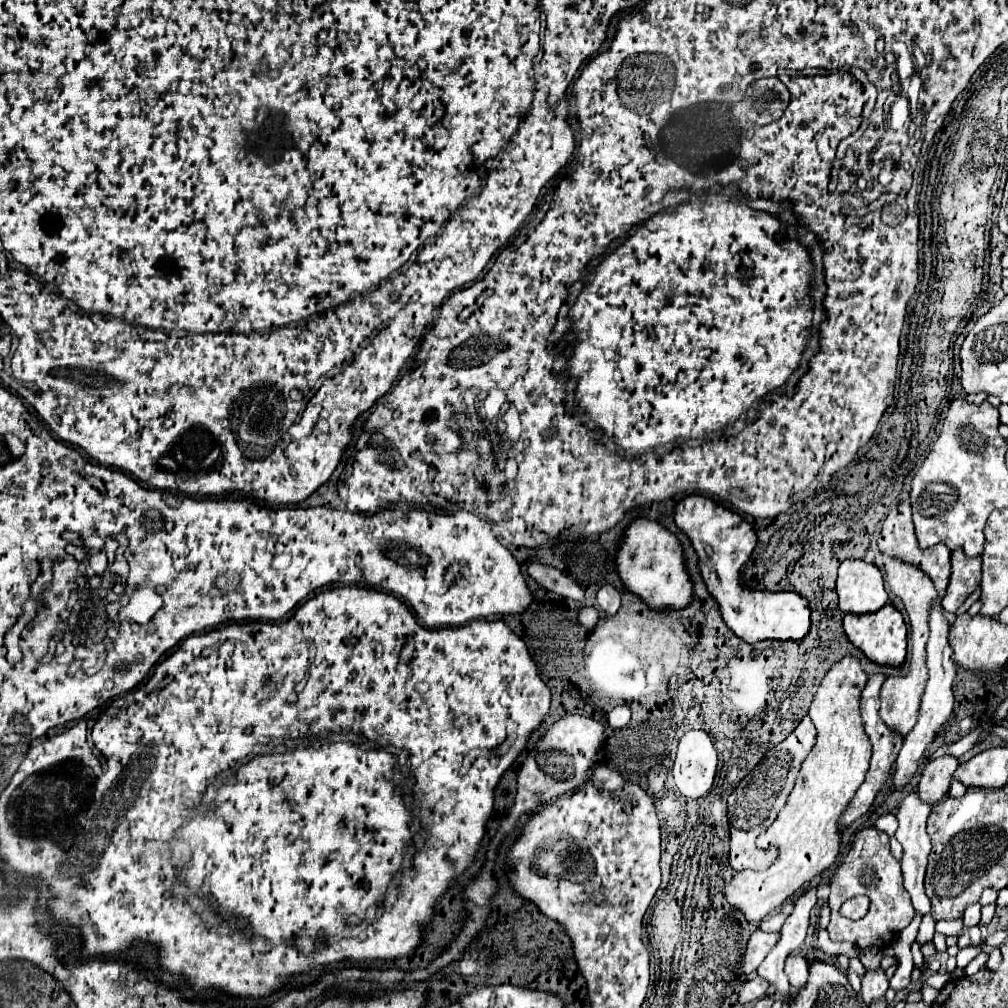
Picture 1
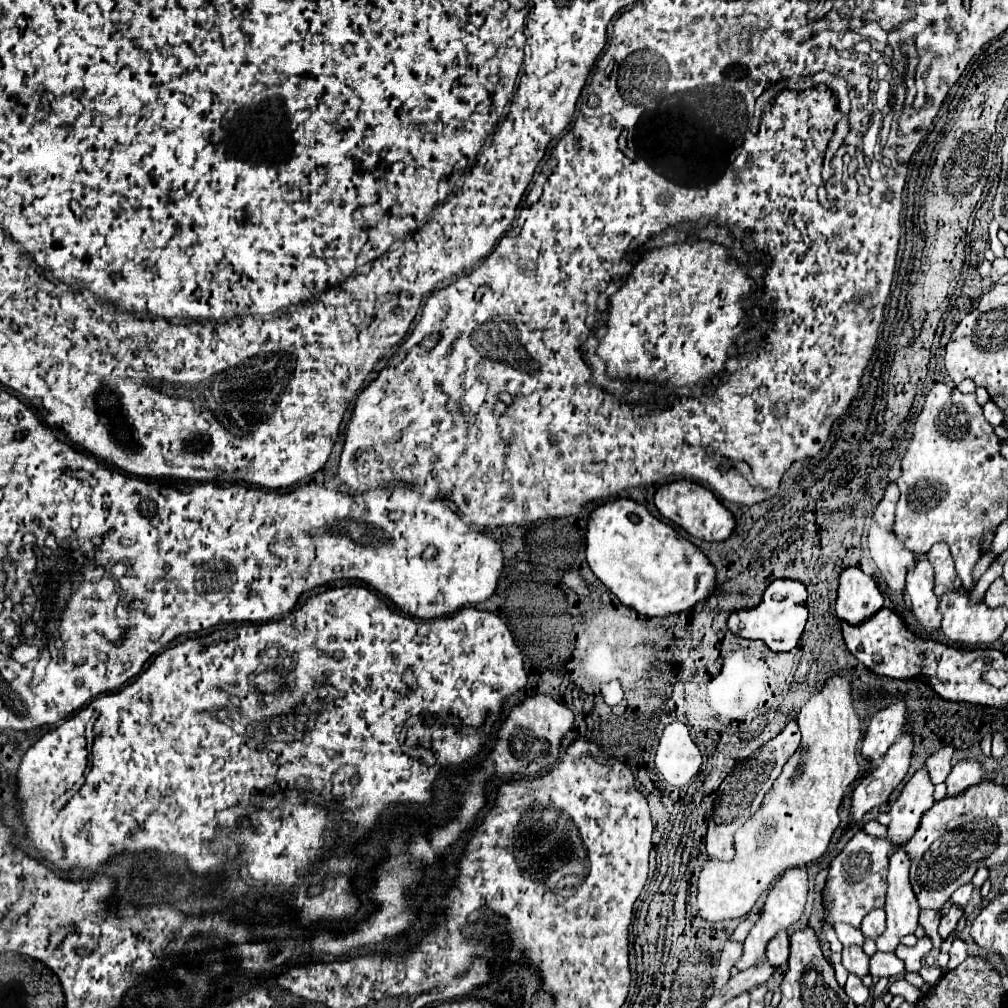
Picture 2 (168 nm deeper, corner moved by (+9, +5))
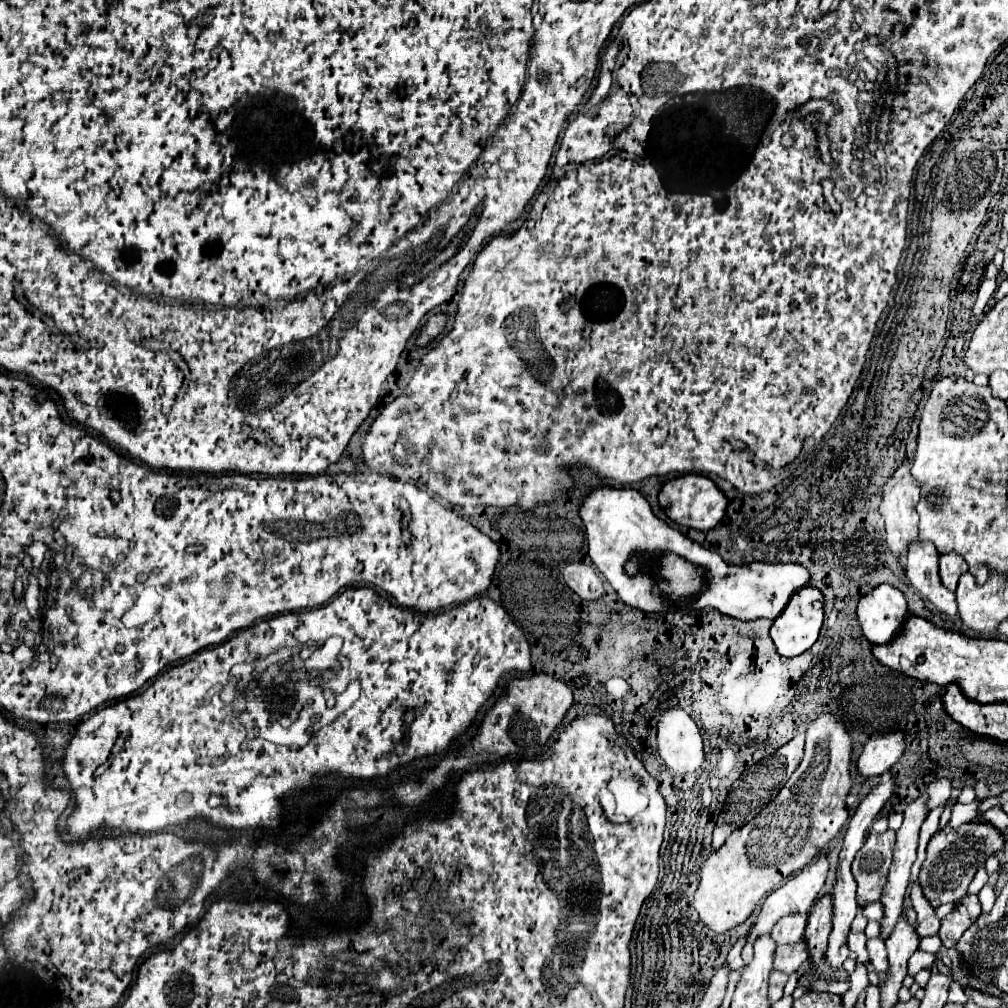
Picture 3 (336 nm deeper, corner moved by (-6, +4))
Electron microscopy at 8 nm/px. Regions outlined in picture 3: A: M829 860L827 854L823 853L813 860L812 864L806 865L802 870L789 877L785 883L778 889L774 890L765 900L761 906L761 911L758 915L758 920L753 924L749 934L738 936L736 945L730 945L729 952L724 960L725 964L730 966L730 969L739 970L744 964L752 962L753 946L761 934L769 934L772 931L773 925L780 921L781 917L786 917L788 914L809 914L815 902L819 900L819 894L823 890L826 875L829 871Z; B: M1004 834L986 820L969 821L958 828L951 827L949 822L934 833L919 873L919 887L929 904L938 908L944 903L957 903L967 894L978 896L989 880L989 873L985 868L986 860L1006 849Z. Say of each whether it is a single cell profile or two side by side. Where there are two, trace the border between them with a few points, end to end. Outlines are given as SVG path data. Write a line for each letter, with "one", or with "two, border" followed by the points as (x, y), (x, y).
A: two, border (747, 935), (740, 954), (741, 959), (745, 963)
B: two, border (984, 868), (981, 867), (975, 873), (966, 888), (967, 893)

